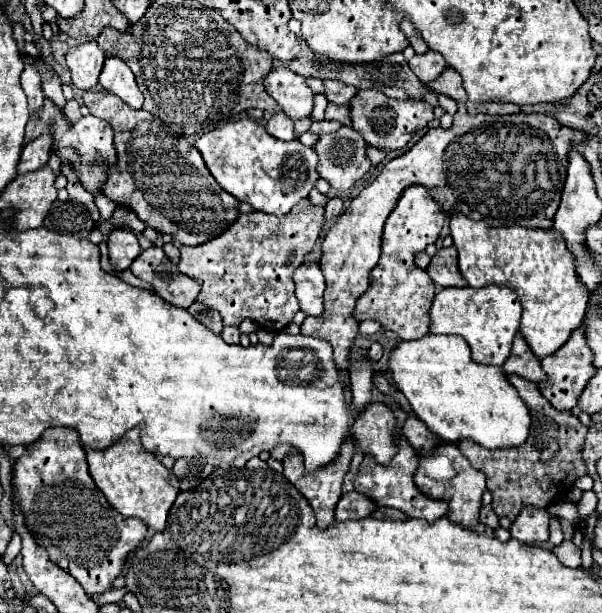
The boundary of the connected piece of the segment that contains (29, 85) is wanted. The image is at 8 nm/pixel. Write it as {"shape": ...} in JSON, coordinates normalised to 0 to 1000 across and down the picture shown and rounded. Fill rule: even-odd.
{"shape":[[[43,104],[33,131],[37,131],[37,144],[47,157],[50,186],[56,186],[56,183],[63,183],[63,176],[70,173],[70,163],[73,163],[73,150],[70,150],[70,140],[66,140],[66,121],[56,108]]]}

